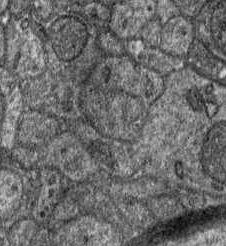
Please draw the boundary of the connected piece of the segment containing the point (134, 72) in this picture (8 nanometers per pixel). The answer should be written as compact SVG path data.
M104 55L93 68L84 84L80 98L83 117L102 135L133 143L140 136L151 104L163 93L164 88L165 76L135 62L130 56Z

